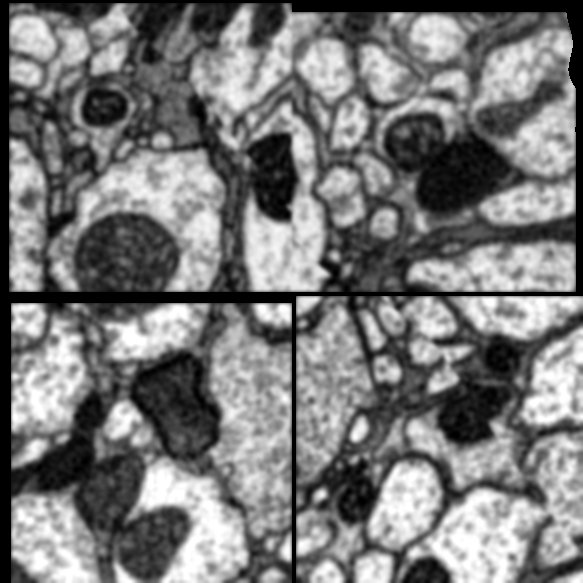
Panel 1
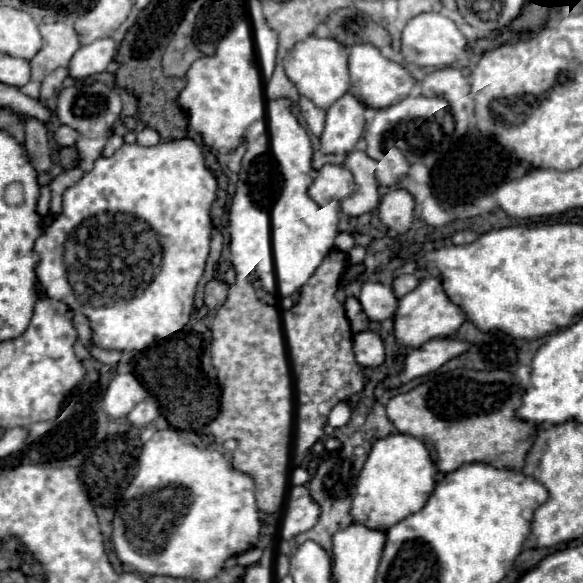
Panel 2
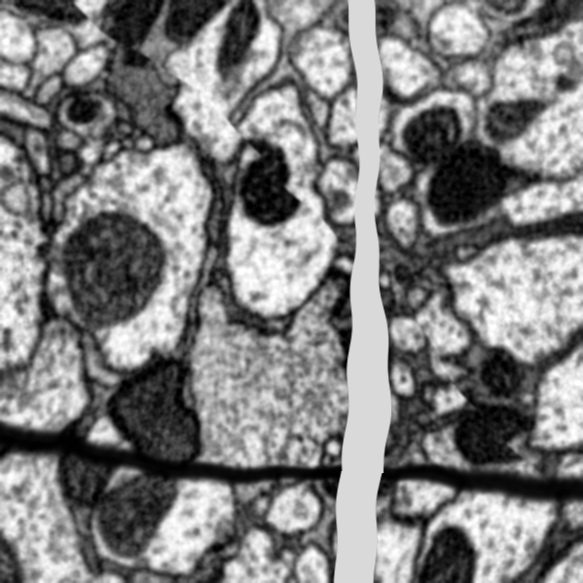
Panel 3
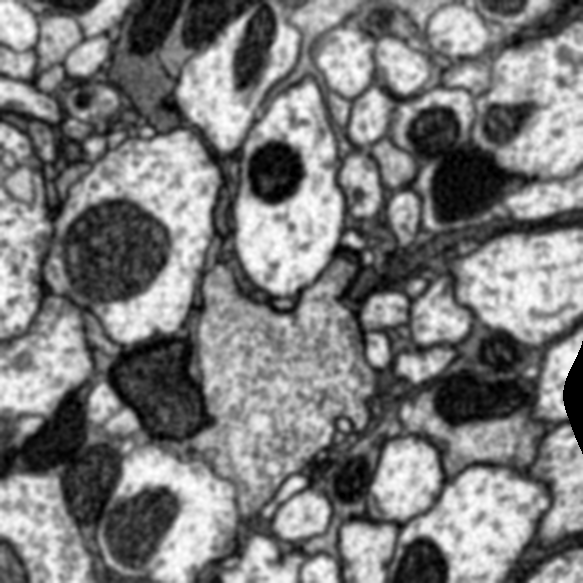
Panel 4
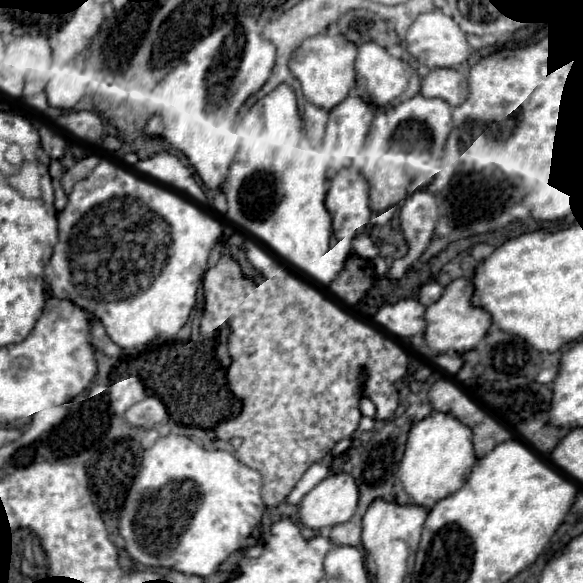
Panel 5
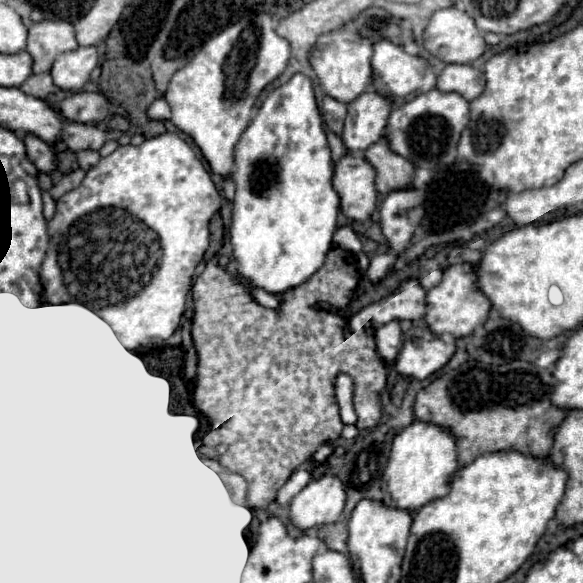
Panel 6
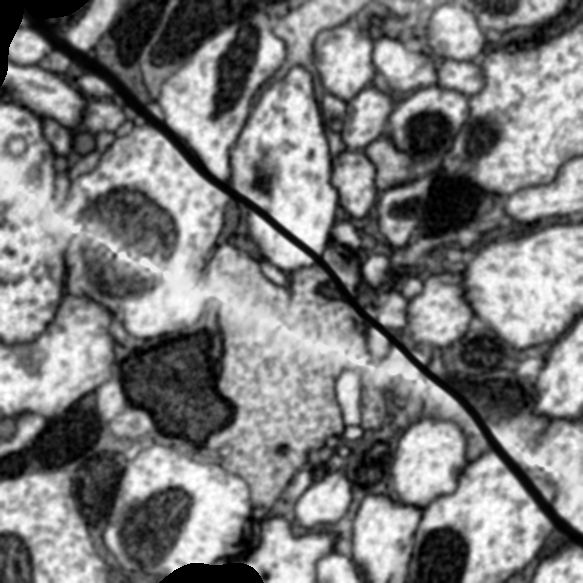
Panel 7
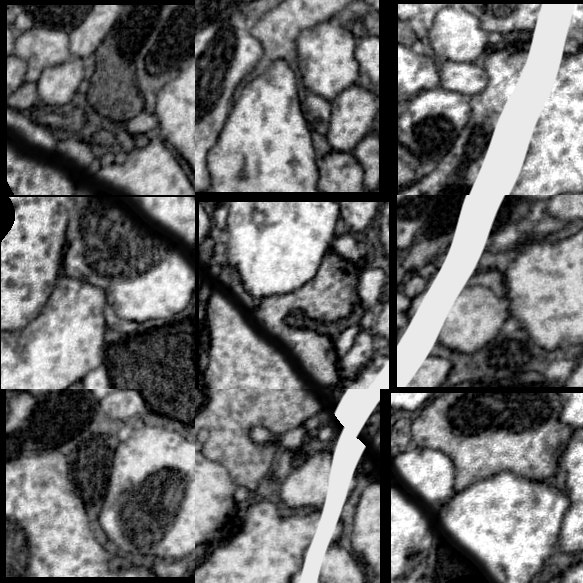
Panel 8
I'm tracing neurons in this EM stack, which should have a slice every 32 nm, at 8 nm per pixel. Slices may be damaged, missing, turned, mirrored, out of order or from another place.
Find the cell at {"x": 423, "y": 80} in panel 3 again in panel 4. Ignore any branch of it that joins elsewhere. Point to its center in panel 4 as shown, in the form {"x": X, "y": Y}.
{"x": 405, "y": 72}

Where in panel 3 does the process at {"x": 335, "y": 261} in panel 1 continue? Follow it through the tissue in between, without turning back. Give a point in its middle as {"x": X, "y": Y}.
{"x": 345, "y": 265}

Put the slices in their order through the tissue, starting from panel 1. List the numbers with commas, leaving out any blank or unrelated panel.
1, 2, 3, 4, 5, 6, 7, 8

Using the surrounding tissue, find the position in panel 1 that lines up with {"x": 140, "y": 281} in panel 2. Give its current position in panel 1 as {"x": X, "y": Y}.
{"x": 154, "y": 284}

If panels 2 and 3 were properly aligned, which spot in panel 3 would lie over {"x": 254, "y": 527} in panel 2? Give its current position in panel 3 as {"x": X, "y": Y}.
{"x": 230, "y": 520}

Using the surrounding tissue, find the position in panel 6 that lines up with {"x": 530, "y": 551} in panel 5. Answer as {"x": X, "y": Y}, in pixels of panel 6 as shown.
{"x": 510, "y": 563}

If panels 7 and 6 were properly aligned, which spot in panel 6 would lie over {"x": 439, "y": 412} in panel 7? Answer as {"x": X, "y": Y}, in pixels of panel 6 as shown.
{"x": 434, "y": 414}

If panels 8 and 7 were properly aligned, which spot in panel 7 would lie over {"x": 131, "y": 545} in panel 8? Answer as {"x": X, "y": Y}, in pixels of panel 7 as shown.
{"x": 133, "y": 563}

